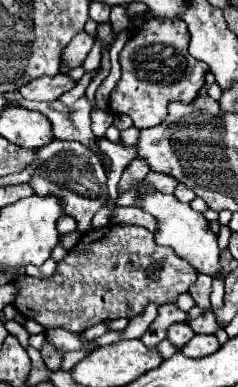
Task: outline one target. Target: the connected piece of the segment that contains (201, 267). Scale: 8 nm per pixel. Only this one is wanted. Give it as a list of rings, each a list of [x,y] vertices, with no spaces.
[[[141,182],[135,184],[129,192],[121,194],[117,198],[117,206],[139,206],[139,208],[151,212],[159,222],[159,230],[155,234],[155,242],[159,242],[159,246],[171,246],[179,256],[183,256],[183,260],[191,262],[197,268],[197,272],[209,274],[213,278],[219,276],[221,264],[219,264],[217,238],[215,238],[215,234],[211,234],[207,220],[203,218],[201,212],[195,212],[189,204],[179,202],[173,194],[161,194],[161,192],[143,194]]]

